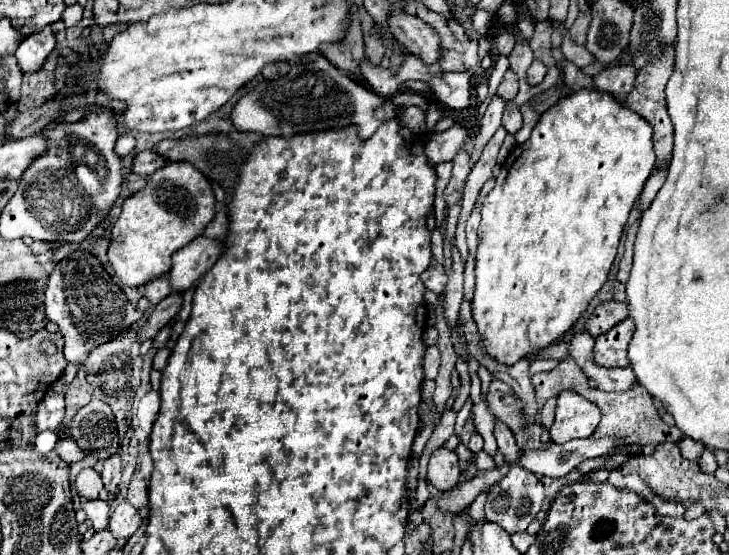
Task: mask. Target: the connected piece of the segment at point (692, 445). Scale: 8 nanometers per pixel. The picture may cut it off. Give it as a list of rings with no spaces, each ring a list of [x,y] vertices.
[[[682,438],[682,440],[678,442],[678,446],[680,446],[682,456],[684,456],[686,460],[698,460],[700,454],[704,452],[704,444],[700,444],[700,442],[692,440],[692,438]]]

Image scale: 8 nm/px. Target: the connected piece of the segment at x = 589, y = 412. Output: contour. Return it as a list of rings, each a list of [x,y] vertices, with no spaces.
[[[564,392],[558,396],[556,420],[550,428],[550,436],[554,444],[564,444],[574,438],[588,438],[594,434],[600,422],[600,408],[576,396],[576,392]]]

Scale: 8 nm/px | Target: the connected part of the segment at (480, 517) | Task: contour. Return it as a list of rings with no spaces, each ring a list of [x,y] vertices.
[[[482,492],[470,506],[470,516],[472,516],[472,522],[476,522],[476,524],[484,524],[484,500],[486,500],[486,494],[488,492]]]

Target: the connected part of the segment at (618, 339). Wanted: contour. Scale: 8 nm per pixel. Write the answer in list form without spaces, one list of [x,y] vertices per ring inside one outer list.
[[[626,318],[620,324],[616,324],[610,332],[598,336],[594,350],[592,350],[594,362],[598,366],[604,366],[604,368],[630,366],[626,350],[628,350],[628,344],[632,340],[632,334],[634,334],[634,322],[630,318]]]

